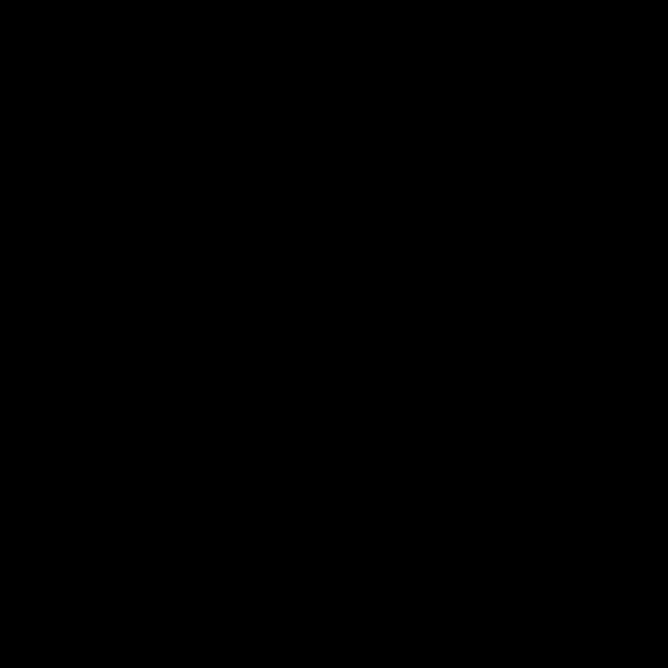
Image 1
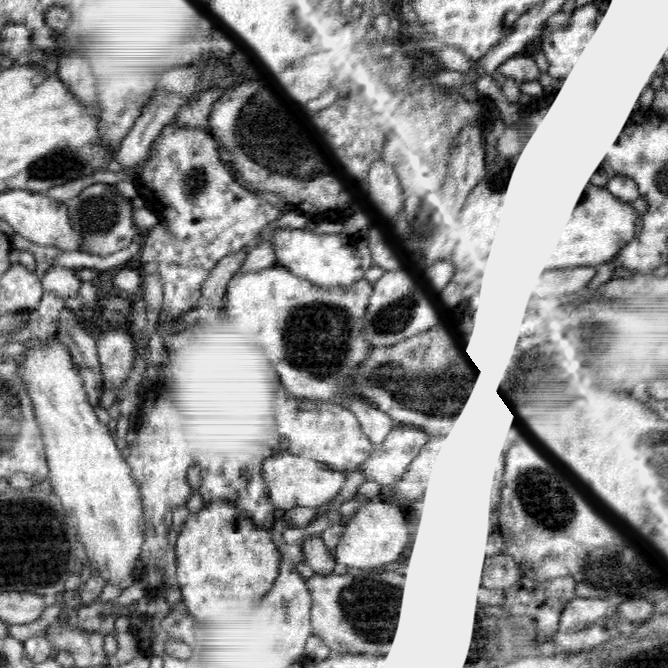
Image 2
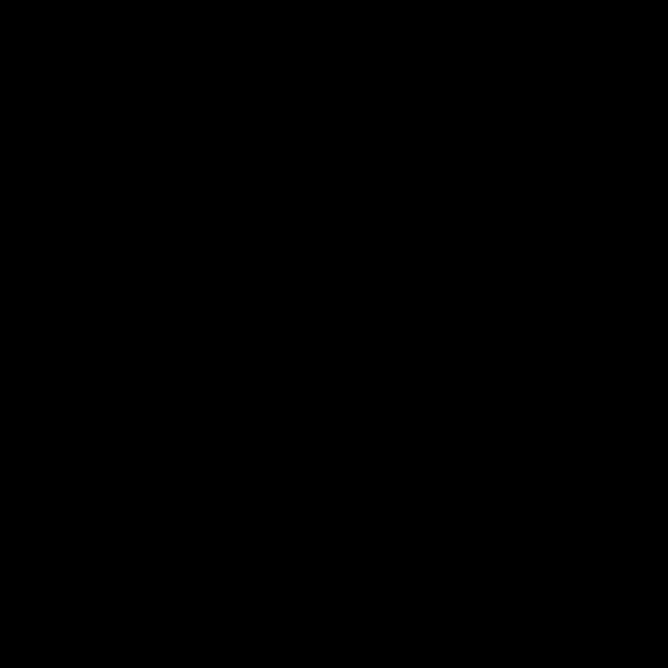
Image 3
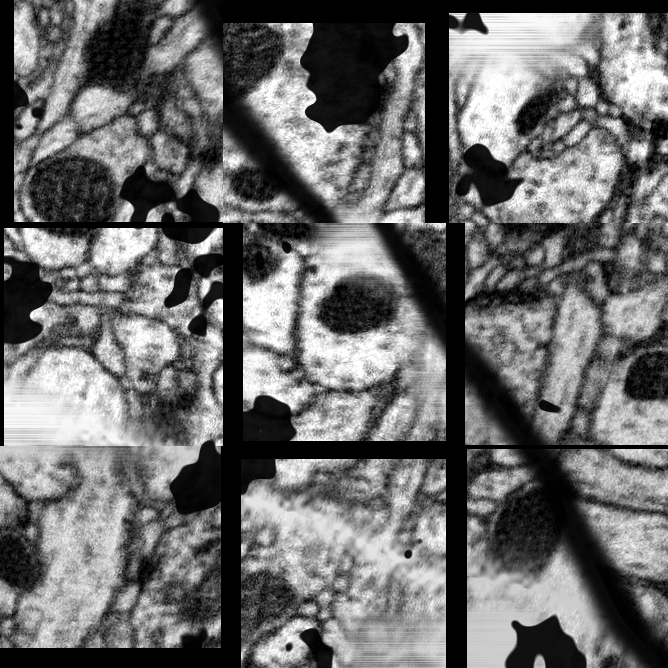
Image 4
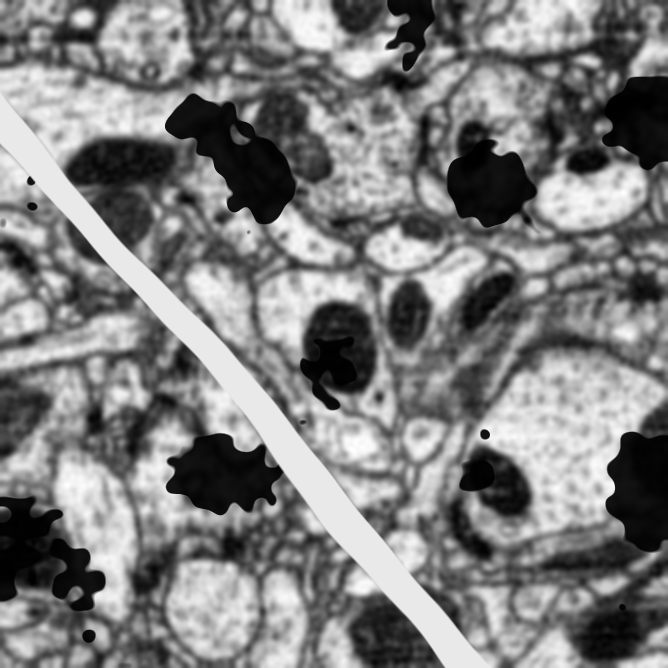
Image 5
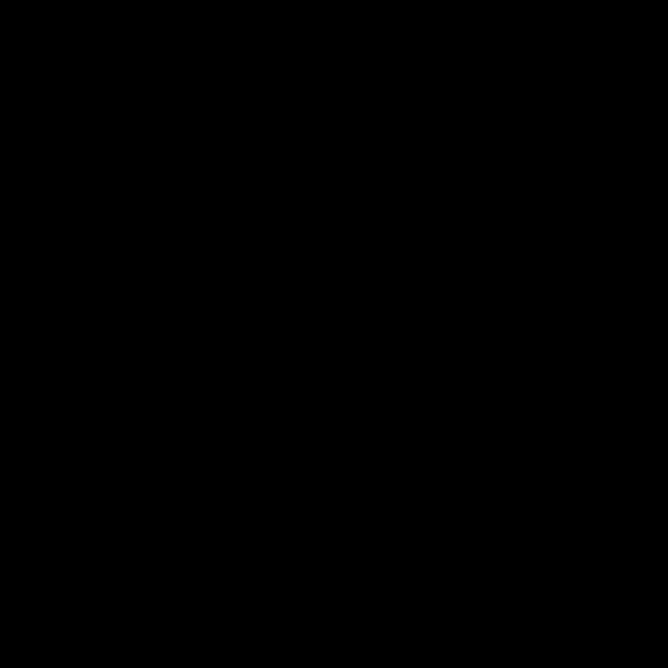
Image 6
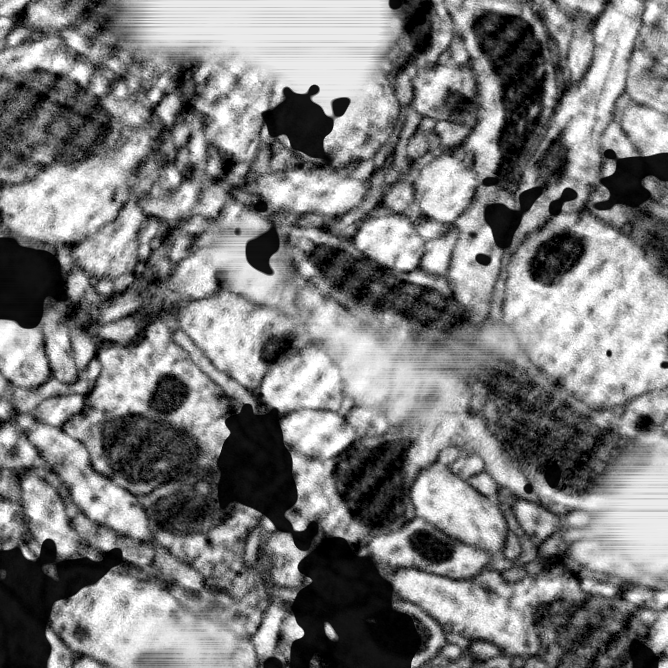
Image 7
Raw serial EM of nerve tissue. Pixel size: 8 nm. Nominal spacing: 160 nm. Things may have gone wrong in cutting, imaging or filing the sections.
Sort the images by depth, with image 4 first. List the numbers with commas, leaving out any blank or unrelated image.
4, 5, 2, 7

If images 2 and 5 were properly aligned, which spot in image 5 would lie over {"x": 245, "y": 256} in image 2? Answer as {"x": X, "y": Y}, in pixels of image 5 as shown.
{"x": 260, "y": 249}

